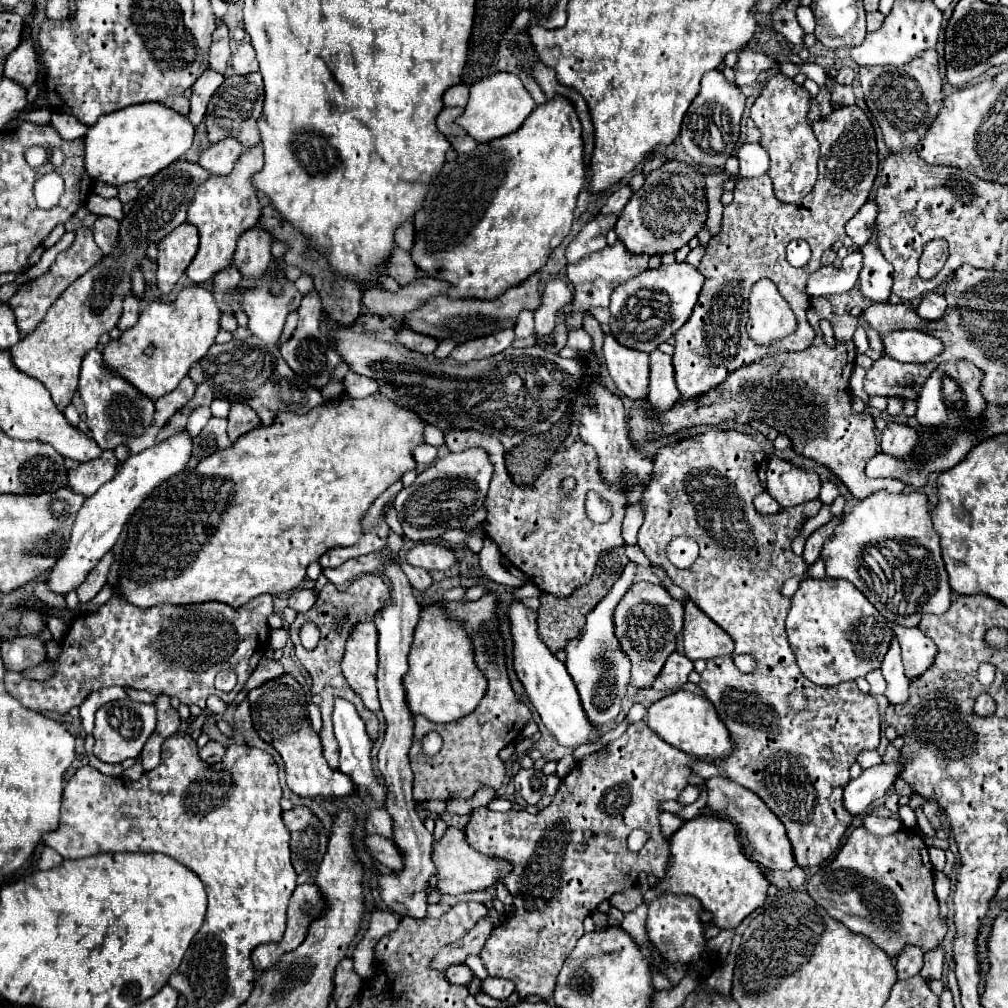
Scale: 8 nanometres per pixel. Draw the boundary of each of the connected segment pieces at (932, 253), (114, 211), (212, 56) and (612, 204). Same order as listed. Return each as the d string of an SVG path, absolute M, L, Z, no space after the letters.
M945 239L929 241L929 245L925 245L921 261L919 261L919 275L923 279L935 277L943 269L947 257L949 257L949 249L945 245Z
M117 197L113 199L95 199L95 203L91 203L91 207L87 207L91 213L99 213L99 215L109 215L115 217L117 221L121 221L123 217L123 205Z
M217 27L213 33L213 45L209 49L209 65L217 73L225 73L231 59L229 51L229 31L227 27Z
M629 187L617 189L617 191L607 199L607 203L605 203L603 209L599 211L599 215L615 215L615 217L619 217L621 211L623 211L623 207L627 205L629 197L631 197L631 189L629 189Z

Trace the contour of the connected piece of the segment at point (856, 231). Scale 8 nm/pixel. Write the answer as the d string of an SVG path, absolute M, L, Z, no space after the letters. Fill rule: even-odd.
M867 201L857 217L853 217L847 225L845 225L845 231L847 235L851 237L851 241L859 247L867 245L869 239L873 237L873 225L875 225L875 219L877 219L877 213L879 213L879 205L877 201Z

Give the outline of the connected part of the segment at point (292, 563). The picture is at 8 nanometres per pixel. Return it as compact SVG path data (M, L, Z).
M343 395L339 399L327 401L303 415L297 413L279 413L271 425L261 425L245 437L239 437L229 449L217 451L205 459L199 461L195 469L185 469L185 473L177 473L173 481L165 481L141 509L137 509L137 515L133 515L133 521L129 521L127 527L127 541L123 547L121 557L121 569L119 569L119 593L133 605L141 605L145 609L147 605L161 605L161 603L173 603L173 605L189 605L189 603L205 603L205 601L221 601L231 607L241 607L247 601L251 601L257 595L269 593L287 593L301 585L305 579L305 569L309 563L319 561L323 553L335 547L355 545L363 537L363 525L361 519L373 505L373 501L395 481L399 481L407 471L417 469L417 461L413 457L413 449L423 445L423 431L427 423L411 409L403 409L395 405L393 401L381 401L377 397L363 397L355 399L349 395Z

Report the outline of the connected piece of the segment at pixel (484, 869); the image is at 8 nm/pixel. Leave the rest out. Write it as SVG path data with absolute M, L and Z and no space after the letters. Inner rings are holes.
M447 827L445 835L435 845L433 859L435 859L435 867L437 867L437 877L439 877L437 885L439 885L441 893L449 893L449 895L463 895L463 893L471 893L471 891L489 889L513 871L513 865L509 861L499 859L499 857L489 857L489 855L475 851L469 845L467 835L457 827Z

